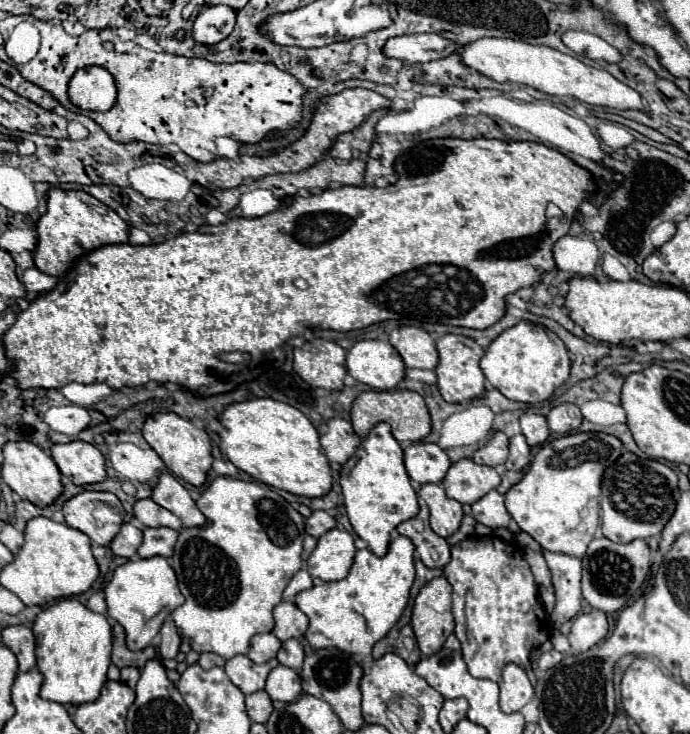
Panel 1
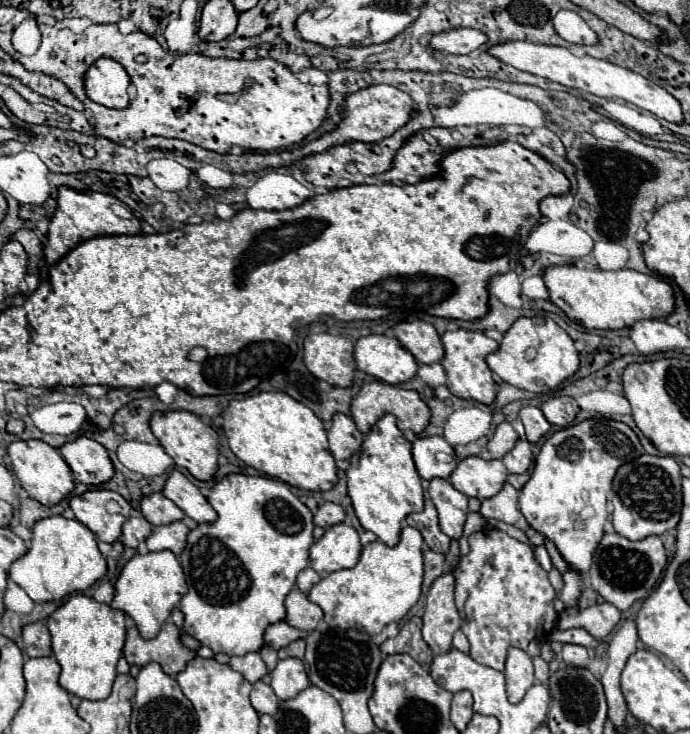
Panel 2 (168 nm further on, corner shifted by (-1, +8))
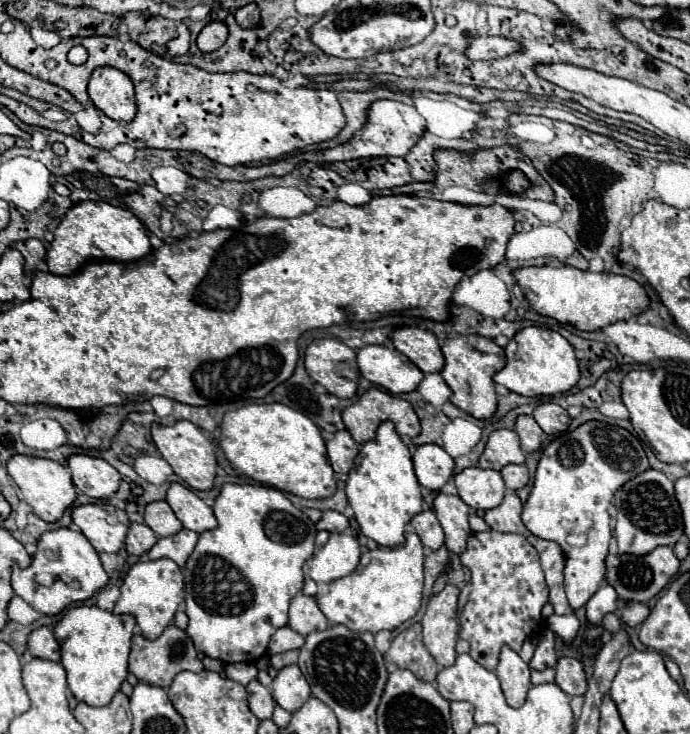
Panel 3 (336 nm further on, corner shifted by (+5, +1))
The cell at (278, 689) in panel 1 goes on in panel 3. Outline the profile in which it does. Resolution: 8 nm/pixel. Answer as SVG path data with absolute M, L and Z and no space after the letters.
M285 666L277 672L271 684L271 696L287 712L295 712L311 696L311 688L299 666Z

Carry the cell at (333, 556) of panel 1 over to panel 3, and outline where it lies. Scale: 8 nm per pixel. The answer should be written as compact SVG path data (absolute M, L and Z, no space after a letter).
M331 534L327 544L303 564L303 572L315 582L333 582L357 568L359 554L361 550L355 536Z

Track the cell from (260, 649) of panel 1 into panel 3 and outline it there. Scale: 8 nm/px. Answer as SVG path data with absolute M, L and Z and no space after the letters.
M289 626L279 628L273 636L271 642L267 646L267 654L277 654L277 652L287 652L287 650L297 650L301 648L305 642L305 638L301 634L297 634L295 630L291 630Z

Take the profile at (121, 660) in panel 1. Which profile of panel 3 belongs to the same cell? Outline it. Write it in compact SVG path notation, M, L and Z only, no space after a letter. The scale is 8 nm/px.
M169 624L169 628L165 628L165 632L157 638L157 640L145 640L141 634L135 634L131 640L131 654L129 654L129 672L135 674L141 682L159 686L159 688L167 688L173 678L183 672L183 670L191 670L191 672L201 672L203 664L197 658L197 650L189 638L189 648L187 648L187 634L179 628L175 628L173 624Z

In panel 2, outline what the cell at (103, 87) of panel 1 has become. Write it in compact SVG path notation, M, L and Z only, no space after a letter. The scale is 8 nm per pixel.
M97 59L85 73L87 97L111 109L129 107L129 83L127 71L115 59Z

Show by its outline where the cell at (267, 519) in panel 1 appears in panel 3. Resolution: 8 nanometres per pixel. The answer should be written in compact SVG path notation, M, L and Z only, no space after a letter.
M223 484L219 496L215 498L213 514L219 516L219 526L199 534L197 546L195 546L193 554L189 556L187 564L183 566L183 576L185 576L185 614L189 616L189 626L187 626L185 632L193 640L195 648L199 652L203 652L205 656L209 656L209 658L223 660L225 664L231 664L231 662L257 662L265 654L267 642L273 636L273 632L287 624L289 600L297 592L301 592L301 588L303 588L303 570L301 570L301 566L313 554L313 542L315 542L313 534L317 534L317 530L315 530L315 524L299 508L295 508L285 498L285 494L281 490L271 488L271 486L261 486L261 484Z

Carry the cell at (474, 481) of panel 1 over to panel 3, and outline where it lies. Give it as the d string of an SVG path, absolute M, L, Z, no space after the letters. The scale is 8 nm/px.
M477 466L455 474L457 496L475 510L489 510L501 504L505 482L497 470L483 470Z

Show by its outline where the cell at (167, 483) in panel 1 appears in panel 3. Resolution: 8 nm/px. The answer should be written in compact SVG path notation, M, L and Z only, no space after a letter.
M177 482L169 486L165 502L171 506L181 524L193 532L213 530L217 526L213 510L195 492Z

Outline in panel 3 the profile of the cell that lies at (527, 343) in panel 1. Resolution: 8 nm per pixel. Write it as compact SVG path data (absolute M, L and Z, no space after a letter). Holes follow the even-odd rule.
M527 326L505 346L507 364L493 374L493 380L521 396L553 396L571 390L579 380L579 366L573 346L559 334L541 326ZM519 356L521 360L513 360Z

